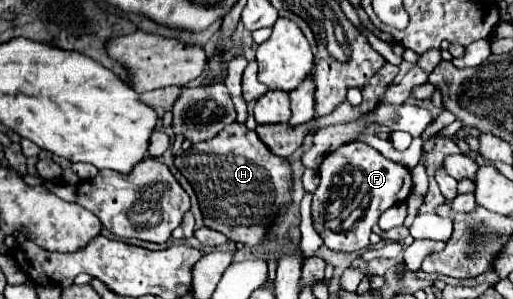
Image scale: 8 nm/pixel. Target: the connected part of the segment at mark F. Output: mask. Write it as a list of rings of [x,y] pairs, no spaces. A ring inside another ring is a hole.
[[[349,143],[331,153],[319,167],[321,185],[313,195],[313,225],[331,251],[359,251],[369,247],[369,235],[383,211],[409,197],[413,183],[407,167],[385,159],[367,143]]]

